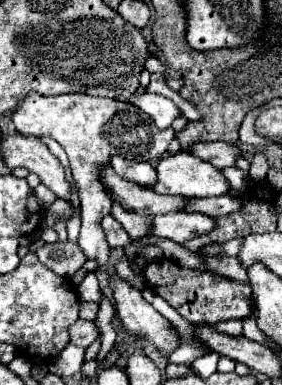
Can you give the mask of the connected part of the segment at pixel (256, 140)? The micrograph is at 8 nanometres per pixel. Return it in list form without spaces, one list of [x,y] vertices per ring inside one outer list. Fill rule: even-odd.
[[[260,108],[253,109],[249,111],[246,115],[246,119],[242,121],[242,127],[240,127],[240,141],[242,143],[248,143],[248,145],[264,145],[264,139],[258,137],[258,133],[254,131],[254,121],[260,113]]]

